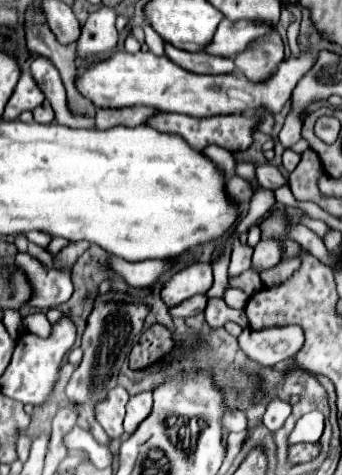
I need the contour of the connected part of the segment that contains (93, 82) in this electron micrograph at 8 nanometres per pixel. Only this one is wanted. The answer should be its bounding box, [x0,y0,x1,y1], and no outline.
[75,51,315,117]

